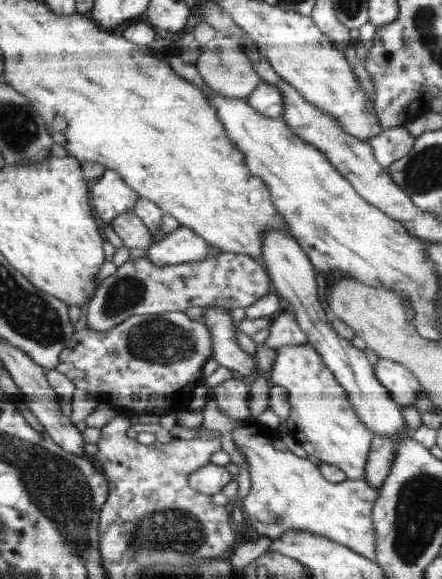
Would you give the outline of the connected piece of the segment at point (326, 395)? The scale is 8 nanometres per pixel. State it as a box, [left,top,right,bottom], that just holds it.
[271,344,374,480]

